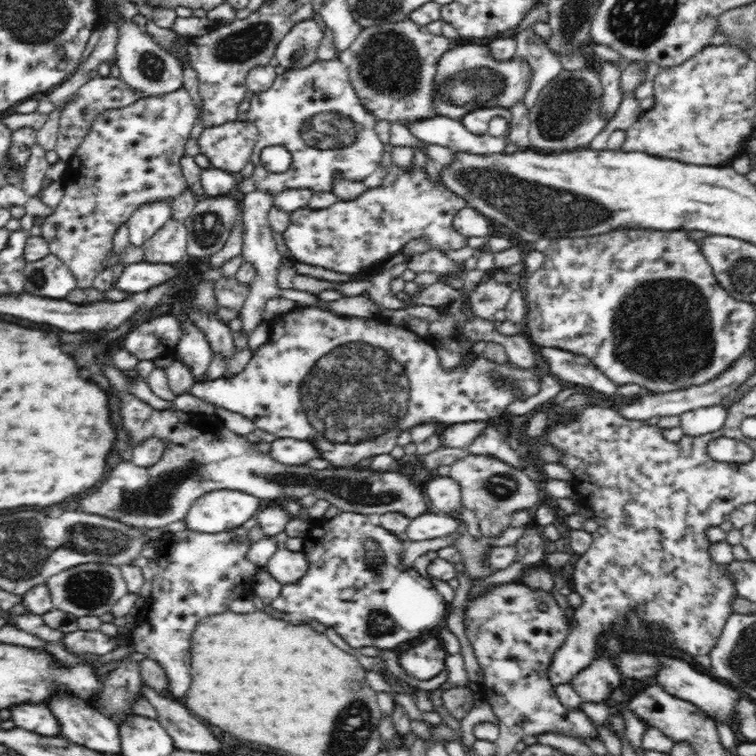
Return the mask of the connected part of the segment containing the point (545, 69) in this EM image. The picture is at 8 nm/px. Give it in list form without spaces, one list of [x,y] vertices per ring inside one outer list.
[[[531,27],[512,35],[516,39],[517,56],[524,59],[533,70],[530,88],[523,100],[524,106],[529,111],[534,106],[542,87],[563,68],[556,54],[548,49],[548,45],[544,45],[544,41],[533,32]]]

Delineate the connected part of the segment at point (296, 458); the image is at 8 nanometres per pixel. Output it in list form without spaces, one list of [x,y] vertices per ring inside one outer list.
[[[294,438],[276,439],[271,444],[268,455],[286,466],[302,466],[310,460],[320,458],[320,451],[310,442]]]

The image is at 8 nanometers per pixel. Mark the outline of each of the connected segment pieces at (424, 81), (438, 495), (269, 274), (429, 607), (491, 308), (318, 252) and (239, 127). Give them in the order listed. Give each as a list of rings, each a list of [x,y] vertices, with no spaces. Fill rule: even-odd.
[[[409,19],[364,27],[339,57],[348,69],[356,96],[375,119],[406,126],[408,122],[439,115],[432,109],[432,78],[440,56],[450,48],[450,41],[443,35],[434,36],[428,28]]]
[[[450,476],[430,479],[425,488],[425,497],[432,503],[432,511],[448,512],[462,508],[460,485]]]
[[[259,190],[242,195],[241,224],[243,225],[243,245],[241,255],[244,258],[244,262],[252,264],[256,269],[256,276],[249,286],[248,296],[244,302],[244,306],[242,306],[242,310],[239,312],[239,318],[242,321],[241,332],[248,334],[248,336],[263,321],[264,304],[270,298],[287,298],[288,300],[293,300],[296,306],[299,307],[314,307],[330,310],[327,302],[323,304],[321,299],[318,301],[318,295],[304,294],[302,291],[285,288],[282,285],[278,286],[278,272],[280,272],[282,256],[274,241],[268,220],[268,210],[273,206],[273,198],[274,195],[270,195],[267,192],[260,192]]]
[[[341,511],[336,516],[313,521],[303,537],[302,552],[309,567],[306,574],[281,588],[270,608],[290,614],[300,614],[310,620],[318,620],[324,626],[340,634],[350,647],[376,647],[397,651],[402,642],[422,636],[432,628],[440,628],[449,603],[434,588],[434,585],[418,574],[416,567],[404,568],[400,552],[404,550],[402,539],[380,525],[374,525],[367,515]]]
[[[489,273],[484,280],[469,292],[468,301],[472,312],[484,319],[494,319],[498,310],[504,310],[510,294],[513,292],[513,285],[498,283]]]
[[[391,165],[380,186],[367,188],[356,199],[338,200],[324,210],[294,210],[282,236],[297,262],[322,266],[346,277],[377,269],[416,238],[424,238],[430,249],[442,253],[468,246],[467,237],[452,226],[456,212],[466,206],[468,201],[444,188],[440,177],[432,182],[418,166],[409,172]]]
[[[252,121],[225,122],[220,126],[205,127],[197,138],[200,153],[205,154],[212,162],[212,167],[226,172],[240,172],[248,162],[254,150],[259,132]]]

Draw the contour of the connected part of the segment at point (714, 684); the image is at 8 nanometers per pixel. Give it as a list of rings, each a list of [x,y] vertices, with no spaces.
[[[656,656],[659,662],[659,669],[655,674],[655,681],[660,683],[660,686],[667,691],[668,694],[675,695],[676,698],[681,698],[696,705],[704,714],[712,717],[716,722],[724,721],[731,726],[732,714],[735,712],[736,702],[744,698],[738,694],[736,690],[720,684],[714,678],[708,678],[706,674],[696,672],[690,664],[682,662],[682,660],[674,660],[674,658],[666,658],[666,656]]]

